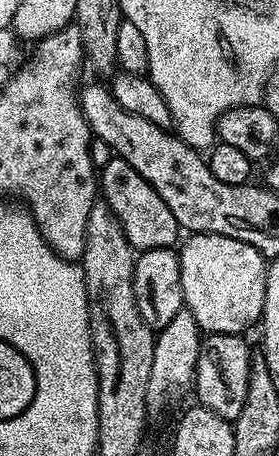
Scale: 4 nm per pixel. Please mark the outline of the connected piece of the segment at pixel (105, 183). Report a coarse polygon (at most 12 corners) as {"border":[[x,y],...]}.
{"border":[[126,160],[100,169],[99,192],[134,250],[173,248],[175,214]]}

